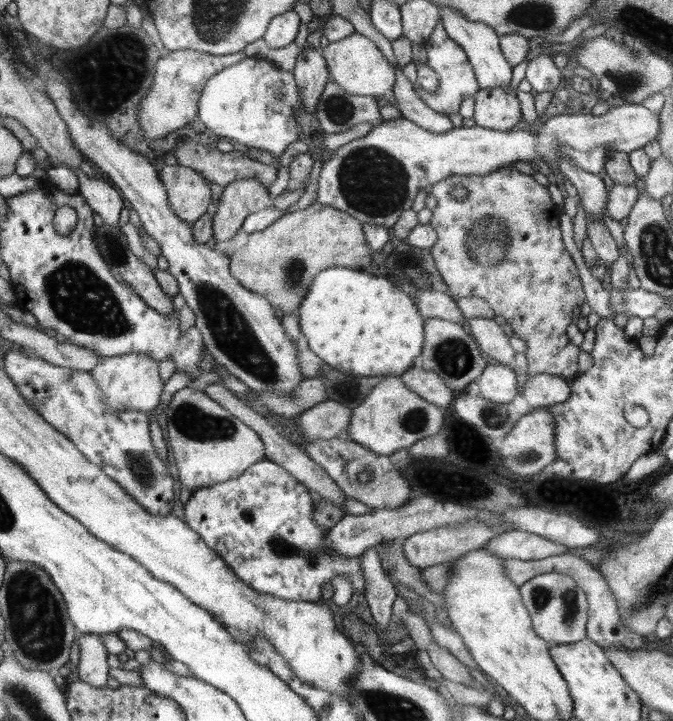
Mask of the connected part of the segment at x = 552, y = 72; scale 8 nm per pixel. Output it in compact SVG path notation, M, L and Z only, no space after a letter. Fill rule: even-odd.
M542 54L529 61L525 78L537 93L552 93L560 85L561 70L554 65L552 56Z

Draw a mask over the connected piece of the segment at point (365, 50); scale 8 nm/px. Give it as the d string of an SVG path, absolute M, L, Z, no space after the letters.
M354 32L321 49L320 56L326 60L330 79L334 80L342 90L355 96L384 97L387 100L394 98L393 88L394 81L396 81L394 68L388 64L384 54L378 50L370 38Z

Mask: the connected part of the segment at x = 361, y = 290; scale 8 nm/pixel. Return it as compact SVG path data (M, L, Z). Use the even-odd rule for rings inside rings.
M332 267L318 272L298 314L308 347L316 358L344 373L401 375L422 353L425 326L414 298L404 292L405 286L370 271Z

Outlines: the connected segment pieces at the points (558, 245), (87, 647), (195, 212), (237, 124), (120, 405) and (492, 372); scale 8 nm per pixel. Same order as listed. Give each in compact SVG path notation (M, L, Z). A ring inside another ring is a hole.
M501 167L494 170L494 172L487 173L486 175L448 175L445 179L439 180L428 188L428 193L436 198L436 207L432 210L432 219L429 224L436 231L436 243L432 245L431 255L434 257L434 262L442 280L448 286L451 295L457 298L466 297L480 297L484 299L490 308L496 313L498 320L505 322L514 330L514 336L521 338L526 342L528 349L524 352L527 359L527 374L532 377L536 373L548 373L554 376L562 377L570 382L579 374L577 357L580 348L570 342L567 335L567 327L576 322L572 318L572 311L576 306L581 306L585 302L585 295L582 287L582 280L578 272L577 266L573 261L568 249L562 243L562 235L560 231L560 214L558 206L554 204L550 198L547 186L539 184L532 176L521 173L520 171L510 167ZM456 183L462 184L469 194L462 200L457 200L449 192L455 188Z
M81 633L76 640L80 647L80 662L78 676L80 681L86 681L96 687L106 685L108 680L109 653L99 634Z
M180 164L166 165L159 172L159 176L164 188L166 188L166 192L168 192L170 208L184 222L193 225L203 214L212 210L210 186L206 184L206 178L197 170Z
M256 56L244 57L240 62L212 75L202 89L198 106L198 118L214 134L232 138L249 147L268 151L276 157L282 157L286 147L298 140L298 133L302 131L295 119L294 110L304 109L304 106L301 103L293 72L286 72L272 62Z
M128 354L114 357L100 357L97 366L89 373L104 396L104 404L116 412L116 410L138 410L150 413L160 402L160 395L164 388L164 382L158 373L158 363L145 355Z
M489 361L482 371L482 375L473 384L472 389L484 400L502 404L512 403L515 396L521 394L515 371L509 366L493 361Z

